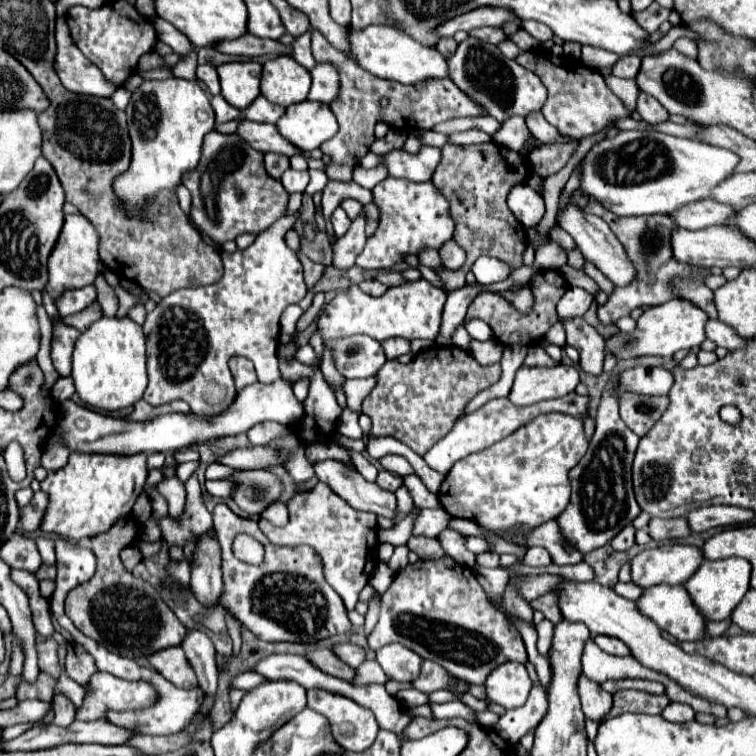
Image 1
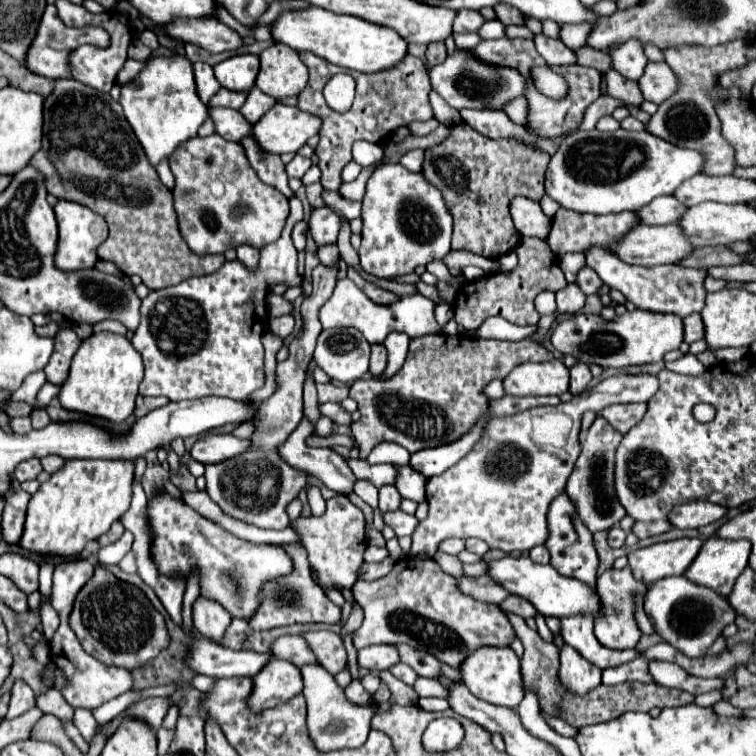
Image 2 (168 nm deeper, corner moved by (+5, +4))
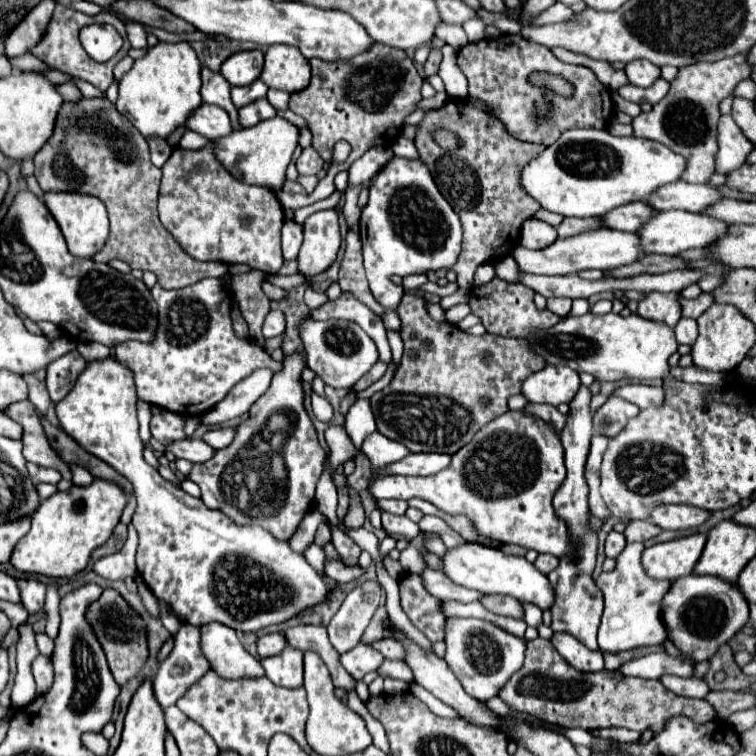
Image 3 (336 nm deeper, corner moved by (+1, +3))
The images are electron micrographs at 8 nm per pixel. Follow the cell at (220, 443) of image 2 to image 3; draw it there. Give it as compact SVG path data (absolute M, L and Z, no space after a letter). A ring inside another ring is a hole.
M182 439L168 445L166 451L174 453L178 459L188 459L192 463L204 463L216 455L216 449L208 447L208 443L202 443L202 439Z

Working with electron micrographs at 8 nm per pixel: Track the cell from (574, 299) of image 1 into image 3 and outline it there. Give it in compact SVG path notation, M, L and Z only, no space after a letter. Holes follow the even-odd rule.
M552 297L552 299L548 299L548 309L552 313L560 315L560 317L568 315L570 307L572 307L572 299L566 299L566 297Z

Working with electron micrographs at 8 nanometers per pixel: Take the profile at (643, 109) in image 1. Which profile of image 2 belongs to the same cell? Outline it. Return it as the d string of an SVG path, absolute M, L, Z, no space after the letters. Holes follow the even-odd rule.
M610 68L606 72L606 90L610 96L614 98L620 98L626 102L626 106L640 106L642 98L640 98L640 90L638 90L638 84L620 76L614 68Z

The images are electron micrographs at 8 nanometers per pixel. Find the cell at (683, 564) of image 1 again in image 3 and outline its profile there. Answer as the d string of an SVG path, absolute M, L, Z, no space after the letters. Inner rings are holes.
M694 533L682 539L656 543L642 553L642 567L652 579L674 581L678 577L690 575L700 553L704 549L706 535Z

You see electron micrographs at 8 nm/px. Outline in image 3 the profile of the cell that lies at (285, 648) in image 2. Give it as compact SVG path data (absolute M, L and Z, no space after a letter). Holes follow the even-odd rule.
M268 633L258 639L258 655L260 657L280 655L280 651L284 651L286 645L288 645L288 641L284 639L282 633Z

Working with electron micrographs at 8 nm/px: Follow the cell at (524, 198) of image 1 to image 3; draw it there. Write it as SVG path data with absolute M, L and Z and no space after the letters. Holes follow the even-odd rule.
M536 217L526 219L522 223L522 233L520 233L520 245L528 249L544 249L550 243L556 241L556 229Z

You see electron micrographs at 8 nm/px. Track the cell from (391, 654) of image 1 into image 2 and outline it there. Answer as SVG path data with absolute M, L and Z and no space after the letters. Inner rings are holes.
M378 644L378 646L368 646L358 652L358 666L366 670L388 670L398 662L398 650L388 644Z

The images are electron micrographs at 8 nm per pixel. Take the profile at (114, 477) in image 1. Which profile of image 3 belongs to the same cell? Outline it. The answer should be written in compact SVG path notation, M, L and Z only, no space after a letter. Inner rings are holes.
M94 479L86 487L72 485L68 491L58 491L40 503L32 515L32 529L18 541L10 563L24 573L40 573L46 577L74 577L88 565L96 547L108 541L114 527L120 523L128 503L126 491L118 483Z

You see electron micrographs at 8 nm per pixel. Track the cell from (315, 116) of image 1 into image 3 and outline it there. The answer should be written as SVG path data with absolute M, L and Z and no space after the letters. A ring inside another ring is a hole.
M276 115L254 127L232 131L228 137L216 139L212 143L216 147L216 157L230 173L242 177L242 181L250 185L262 185L262 187L270 187L272 191L278 191L284 185L286 167L292 159L294 149L298 147L298 137L300 137L300 129L288 119Z

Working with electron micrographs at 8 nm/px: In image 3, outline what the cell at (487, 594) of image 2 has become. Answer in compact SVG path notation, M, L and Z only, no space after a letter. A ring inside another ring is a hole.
M426 569L422 573L422 579L424 579L424 587L428 589L428 593L432 593L434 597L438 597L442 601L454 599L460 603L472 603L472 601L480 601L484 597L484 593L480 593L476 589L466 589L466 587L452 583L442 571Z

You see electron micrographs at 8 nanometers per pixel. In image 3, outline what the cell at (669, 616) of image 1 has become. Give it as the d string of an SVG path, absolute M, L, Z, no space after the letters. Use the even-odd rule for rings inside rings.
M710 575L676 579L662 599L662 617L676 649L692 661L708 661L720 645L732 639L748 621L748 603L736 585ZM738 607L738 611L736 611Z

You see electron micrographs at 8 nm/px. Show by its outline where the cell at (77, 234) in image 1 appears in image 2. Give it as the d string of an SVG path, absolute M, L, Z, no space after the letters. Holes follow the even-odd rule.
M58 200L54 206L54 214L58 222L58 232L60 232L58 250L56 250L56 266L60 270L80 270L80 268L94 266L98 260L96 248L108 238L106 220L100 214L92 212L90 208L70 200Z

